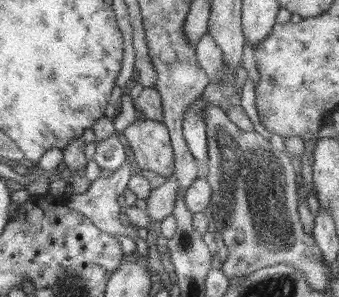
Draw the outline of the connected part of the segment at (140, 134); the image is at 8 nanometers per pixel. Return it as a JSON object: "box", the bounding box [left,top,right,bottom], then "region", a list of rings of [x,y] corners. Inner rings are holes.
{"box":[121,120,175,177],"region":[[[137,120],[121,135],[133,152],[134,166],[169,177],[174,172],[175,160],[169,131],[163,123]]]}

